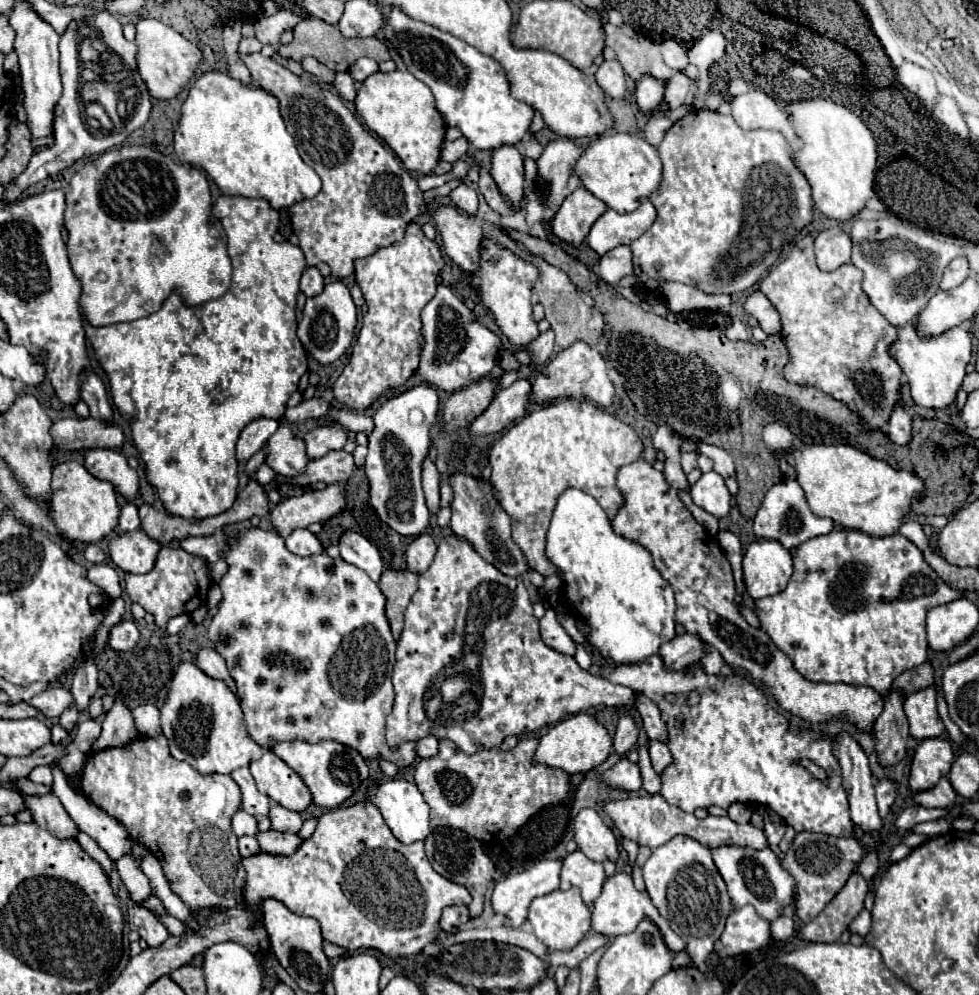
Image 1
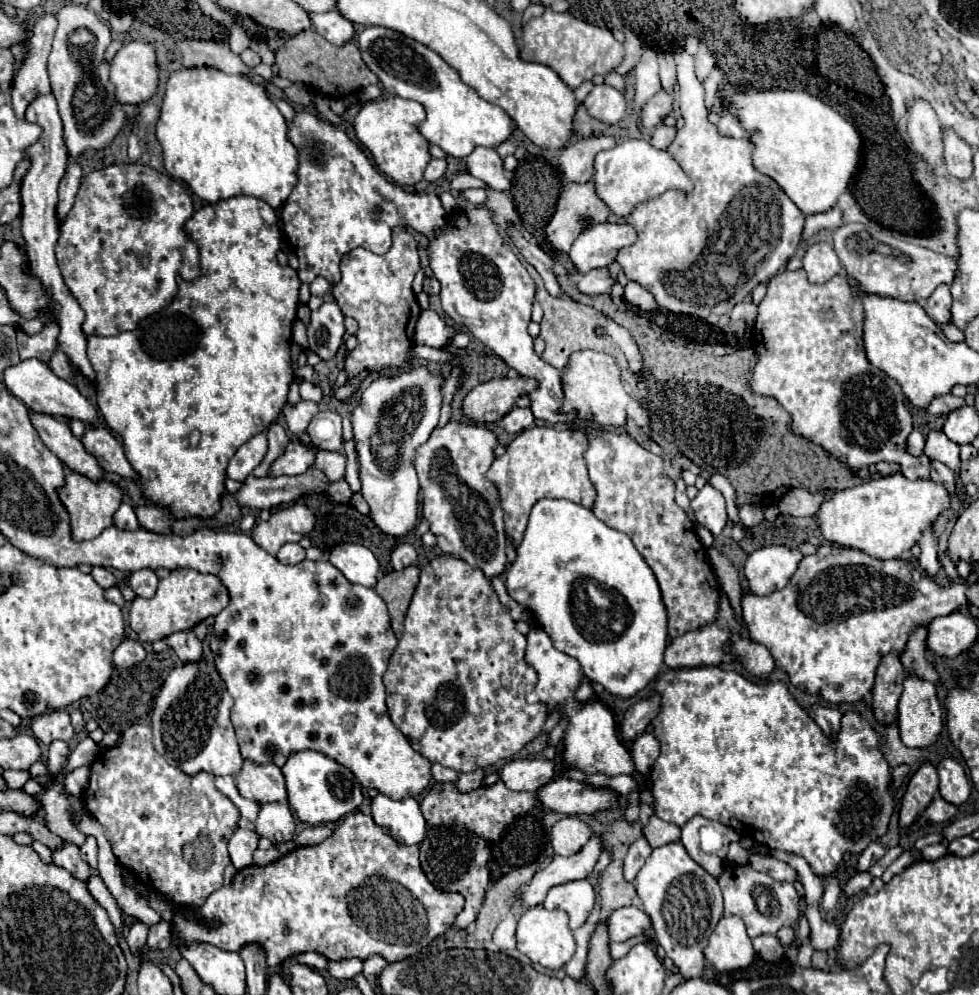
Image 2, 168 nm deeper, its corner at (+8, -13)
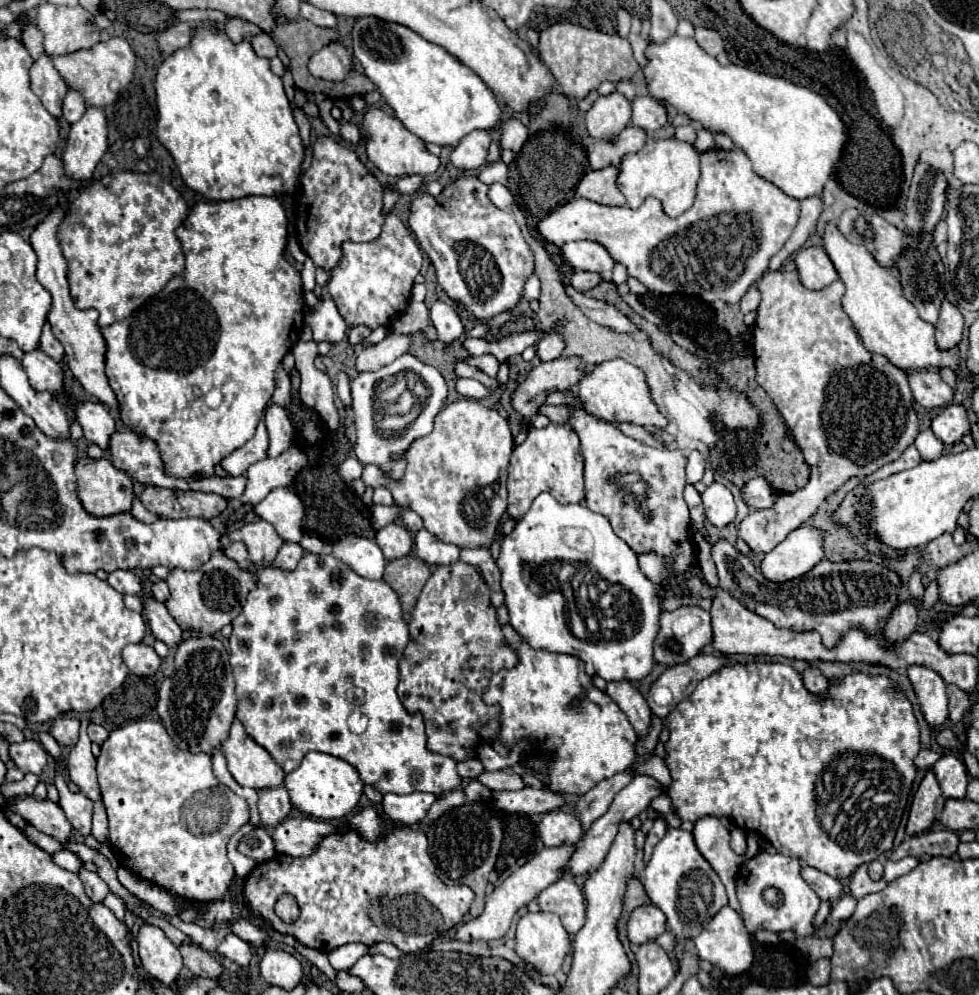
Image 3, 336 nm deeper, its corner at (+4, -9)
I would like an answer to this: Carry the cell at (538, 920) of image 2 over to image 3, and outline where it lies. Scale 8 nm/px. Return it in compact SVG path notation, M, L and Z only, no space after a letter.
M527 912L519 924L517 924L517 934L515 934L515 952L521 960L531 964L539 974L555 974L561 970L563 958L567 952L571 952L569 944L569 934L565 932L559 916L553 916L549 912Z

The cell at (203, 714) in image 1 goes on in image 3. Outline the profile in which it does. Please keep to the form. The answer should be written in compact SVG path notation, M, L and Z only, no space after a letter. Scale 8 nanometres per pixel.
M215 636L185 638L175 648L175 672L163 680L159 688L157 712L167 732L177 740L179 748L209 754L221 746L237 706L235 680L229 666L229 654Z

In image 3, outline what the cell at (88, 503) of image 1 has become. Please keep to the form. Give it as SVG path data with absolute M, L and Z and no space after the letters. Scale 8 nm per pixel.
M81 458L75 464L77 476L77 494L83 508L93 516L113 516L119 512L129 512L133 502L133 480L119 468L113 466L107 458Z

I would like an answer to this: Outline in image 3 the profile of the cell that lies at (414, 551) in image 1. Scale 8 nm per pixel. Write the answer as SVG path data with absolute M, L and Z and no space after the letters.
M387 524L375 534L375 542L383 550L387 560L395 560L401 556L407 556L413 546L413 538L401 524Z

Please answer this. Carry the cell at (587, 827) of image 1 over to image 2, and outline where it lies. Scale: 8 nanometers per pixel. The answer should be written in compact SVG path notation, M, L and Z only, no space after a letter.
M577 816L561 818L551 830L551 844L555 854L559 856L573 856L577 854L593 836L593 830L581 822Z

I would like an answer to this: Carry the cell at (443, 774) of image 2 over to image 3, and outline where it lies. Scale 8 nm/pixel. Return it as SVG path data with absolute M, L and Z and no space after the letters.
M467 758L467 760L459 762L459 764L457 764L457 770L459 770L459 776L465 778L465 780L469 780L469 778L473 780L473 778L477 778L481 772L485 772L483 764L481 764L477 758Z

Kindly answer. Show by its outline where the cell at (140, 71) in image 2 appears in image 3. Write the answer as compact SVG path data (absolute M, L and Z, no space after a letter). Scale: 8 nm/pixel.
M111 36L107 42L97 42L89 50L77 50L63 56L51 56L53 66L63 76L69 90L83 94L87 106L109 106L127 88L135 74L135 54L125 38Z

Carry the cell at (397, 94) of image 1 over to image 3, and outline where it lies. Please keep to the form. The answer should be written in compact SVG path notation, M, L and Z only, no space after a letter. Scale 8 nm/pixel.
M371 108L365 112L365 130L369 134L367 142L367 158L387 176L407 176L419 174L427 176L439 168L439 158L429 154L423 146L423 140L411 134L395 116L385 114L379 108Z

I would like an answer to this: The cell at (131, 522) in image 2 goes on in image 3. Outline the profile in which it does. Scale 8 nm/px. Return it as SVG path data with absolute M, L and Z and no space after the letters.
M135 498L135 500L133 500L131 514L133 514L137 520L141 520L141 522L153 522L153 520L157 520L157 516L155 516L155 514L151 514L151 512L141 504L141 500L139 500L139 498Z

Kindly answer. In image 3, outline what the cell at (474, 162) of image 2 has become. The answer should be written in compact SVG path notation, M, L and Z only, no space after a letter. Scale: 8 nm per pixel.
M473 130L467 136L459 140L457 146L453 146L451 152L451 164L461 170L475 170L485 164L487 148L491 144L491 138L485 130Z

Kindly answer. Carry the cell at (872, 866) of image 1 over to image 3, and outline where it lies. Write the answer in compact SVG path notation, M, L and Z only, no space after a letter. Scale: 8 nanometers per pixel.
M951 830L923 832L921 836L905 838L897 848L889 852L889 860L901 860L905 856L953 856L957 852L959 838Z

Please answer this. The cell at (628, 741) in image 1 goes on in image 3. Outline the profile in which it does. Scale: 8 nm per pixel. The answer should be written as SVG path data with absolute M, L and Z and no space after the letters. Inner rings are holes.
M699 654L695 656L693 660L689 660L689 664L679 664L677 668L667 668L651 686L647 702L649 702L649 708L653 710L653 714L665 718L681 700L685 700L693 688L707 676L711 676L713 672L721 670L723 666L729 664L729 658L725 654ZM659 686L667 686L671 692L673 692L673 704L669 706L659 706L653 698L655 690Z

